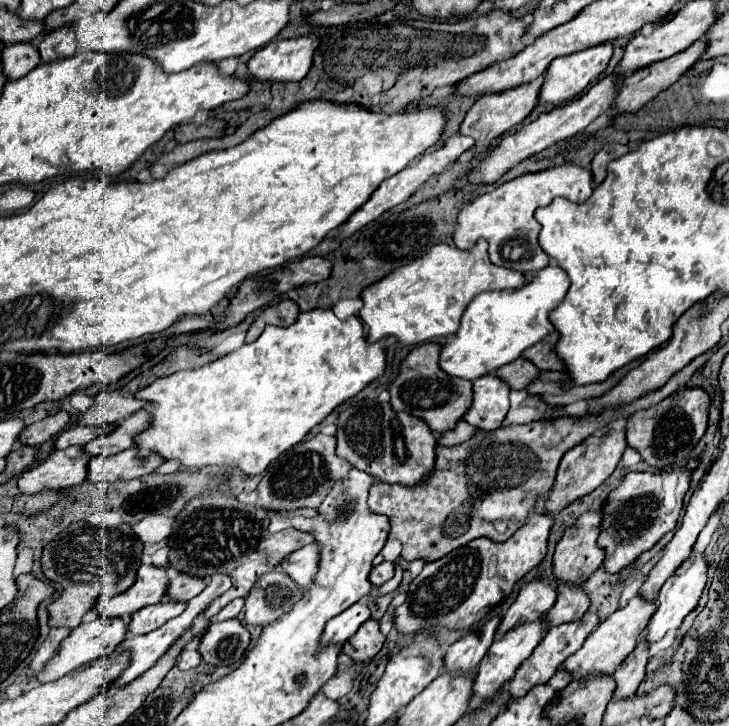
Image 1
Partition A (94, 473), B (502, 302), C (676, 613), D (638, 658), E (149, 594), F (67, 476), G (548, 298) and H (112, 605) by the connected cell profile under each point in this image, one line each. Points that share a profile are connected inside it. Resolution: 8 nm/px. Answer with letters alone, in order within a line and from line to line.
A
B G
C
D
E H
F

